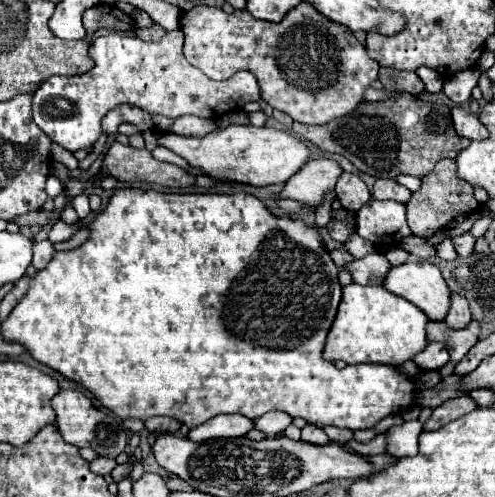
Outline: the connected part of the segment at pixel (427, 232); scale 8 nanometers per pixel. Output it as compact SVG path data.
M441 159L435 165L435 169L421 179L423 181L421 189L417 193L413 193L407 203L407 223L409 223L409 229L413 231L413 235L429 239L439 229L447 227L455 217L469 215L479 209L479 203L473 197L473 187L469 183L461 181L455 175L455 169L457 169L457 165L453 159Z

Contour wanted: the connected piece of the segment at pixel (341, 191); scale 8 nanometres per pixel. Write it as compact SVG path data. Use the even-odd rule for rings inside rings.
M343 173L337 179L335 191L337 191L337 199L341 201L341 205L347 211L353 211L353 213L359 211L371 199L371 193L369 193L367 185L353 173Z

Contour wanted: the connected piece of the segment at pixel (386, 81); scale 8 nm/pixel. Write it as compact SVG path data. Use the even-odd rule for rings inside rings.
M381 67L379 81L383 83L383 91L399 91L399 93L411 93L411 95L419 95L425 91L423 81L413 71Z

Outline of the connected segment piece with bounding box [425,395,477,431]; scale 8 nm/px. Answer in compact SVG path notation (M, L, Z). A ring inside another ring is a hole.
M461 395L461 397L449 399L443 405L439 405L439 407L433 409L433 415L425 423L425 431L435 431L435 429L447 425L453 419L459 419L465 413L471 413L473 409L477 409L477 403L469 395Z

